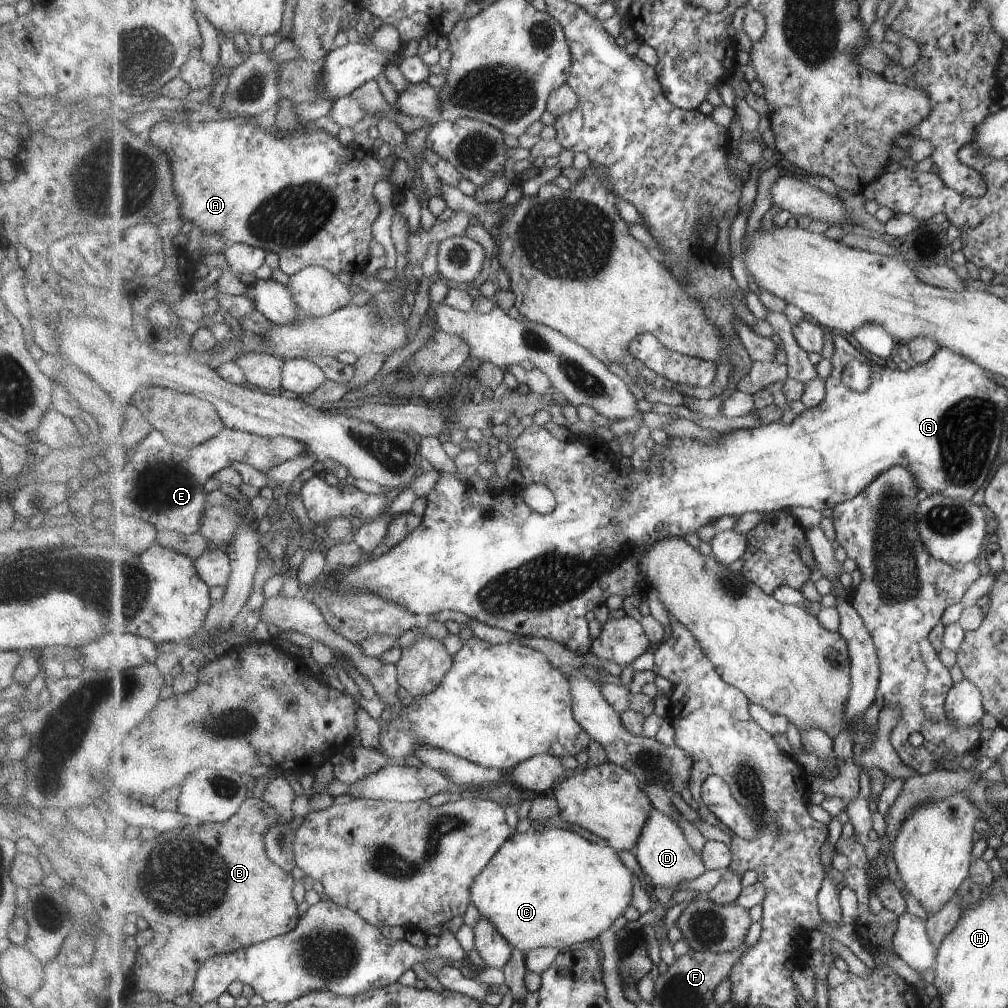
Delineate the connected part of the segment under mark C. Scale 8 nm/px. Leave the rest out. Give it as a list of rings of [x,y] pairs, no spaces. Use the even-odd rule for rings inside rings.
[[[554,825],[515,833],[499,849],[487,868],[477,875],[472,886],[472,903],[509,944],[525,954],[541,947],[568,951],[584,942],[596,943],[601,932],[613,929],[613,922],[623,916],[634,899],[635,876],[617,853],[609,844],[602,846],[589,842],[573,831]]]

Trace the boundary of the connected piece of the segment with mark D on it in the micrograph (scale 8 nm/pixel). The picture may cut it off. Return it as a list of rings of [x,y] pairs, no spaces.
[[[653,807],[653,812],[649,816],[648,825],[645,826],[641,840],[631,851],[636,856],[642,872],[649,876],[653,887],[667,887],[673,894],[679,891],[677,886],[682,882],[688,882],[699,878],[705,874],[706,866],[702,854],[697,853],[687,842],[681,826],[673,822],[668,814],[663,814],[661,810]]]

